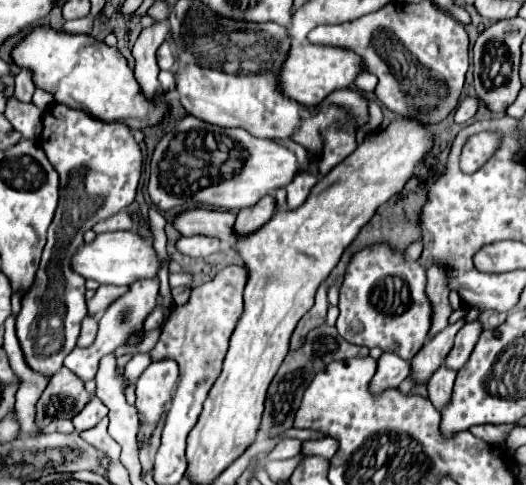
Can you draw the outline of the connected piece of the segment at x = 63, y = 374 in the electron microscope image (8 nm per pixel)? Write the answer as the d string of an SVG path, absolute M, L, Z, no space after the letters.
M61 367L45 387L37 401L35 423L39 429L47 427L53 419L73 419L91 399L83 389L83 381L67 367Z

